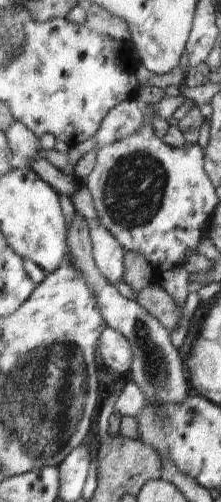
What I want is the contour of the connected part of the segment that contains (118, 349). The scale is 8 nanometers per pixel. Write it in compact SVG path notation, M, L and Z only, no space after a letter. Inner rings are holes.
M109 326L99 336L99 353L103 363L122 374L131 367L132 353L128 339L120 332Z

